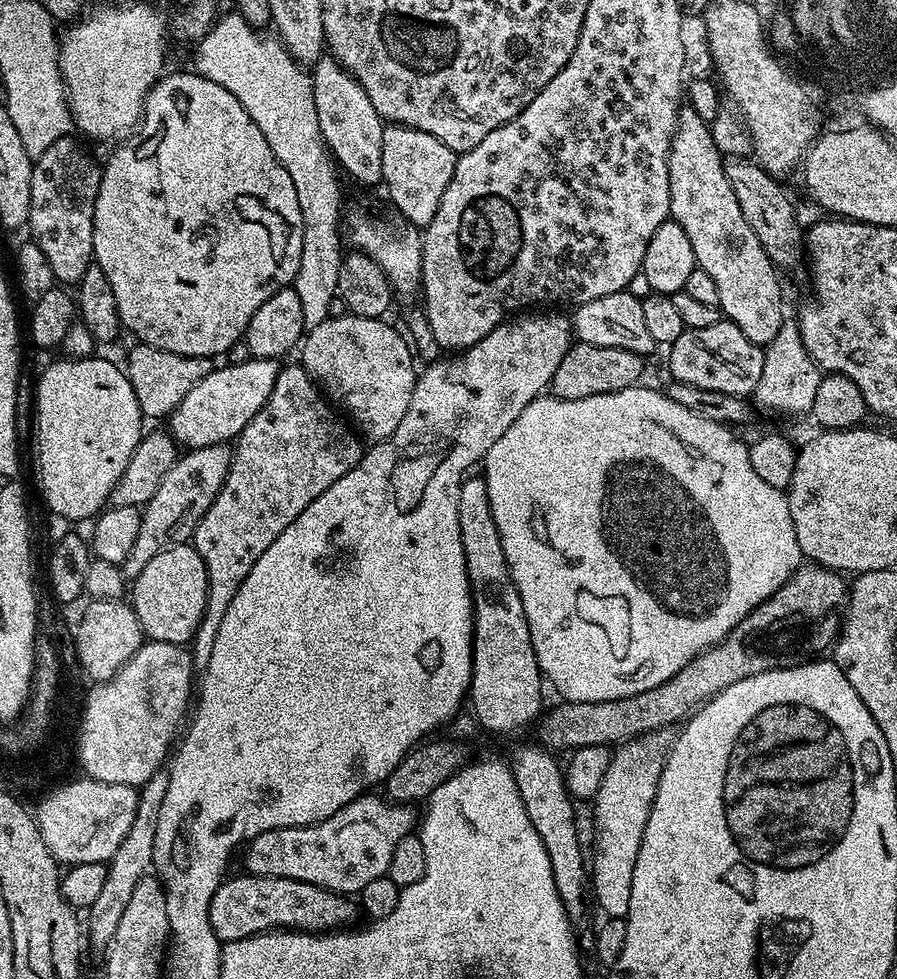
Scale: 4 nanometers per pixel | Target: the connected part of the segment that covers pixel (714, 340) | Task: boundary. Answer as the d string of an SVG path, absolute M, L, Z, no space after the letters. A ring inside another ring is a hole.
M727 318L714 322L714 326L685 328L682 338L678 338L678 342L671 344L667 352L668 368L672 371L671 379L677 384L689 384L698 390L710 390L718 394L748 398L755 393L758 378L762 378L764 348L750 342L750 338L746 338L746 334L742 334L742 330L738 330L738 326L734 326L734 322Z

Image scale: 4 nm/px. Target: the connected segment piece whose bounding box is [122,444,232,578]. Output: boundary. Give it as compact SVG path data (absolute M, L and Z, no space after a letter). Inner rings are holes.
M228 444L194 448L185 451L177 459L171 470L160 479L158 490L154 490L154 498L143 505L134 550L126 554L122 565L125 577L135 578L142 574L142 566L146 566L146 562L150 562L154 554L162 554L162 550L170 550L191 541L198 522L204 517L206 510L210 510L218 490L222 490L222 482L226 482L231 461L232 448Z

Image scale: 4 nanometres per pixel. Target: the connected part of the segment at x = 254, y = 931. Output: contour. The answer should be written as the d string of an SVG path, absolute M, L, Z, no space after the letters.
M243 874L225 879L210 902L210 926L221 942L261 936L263 932L295 930L326 933L344 930L358 916L355 899L322 886L298 882L294 878L270 878Z

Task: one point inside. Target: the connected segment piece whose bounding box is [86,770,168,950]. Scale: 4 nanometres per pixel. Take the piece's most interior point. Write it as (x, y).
(133, 860)

